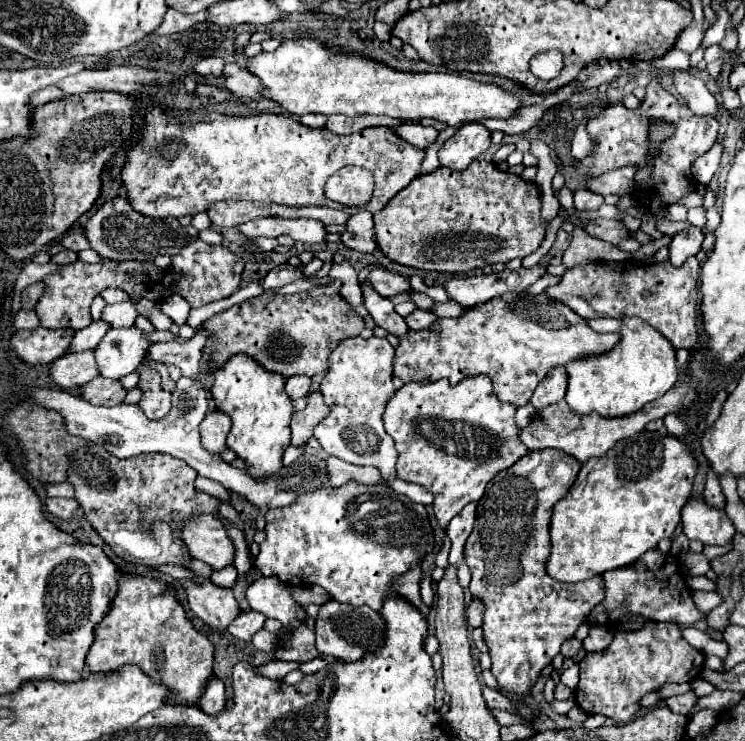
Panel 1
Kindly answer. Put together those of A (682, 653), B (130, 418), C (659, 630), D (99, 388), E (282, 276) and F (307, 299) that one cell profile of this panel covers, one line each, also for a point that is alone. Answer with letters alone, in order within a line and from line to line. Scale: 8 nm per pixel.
A C
B
D
E
F

